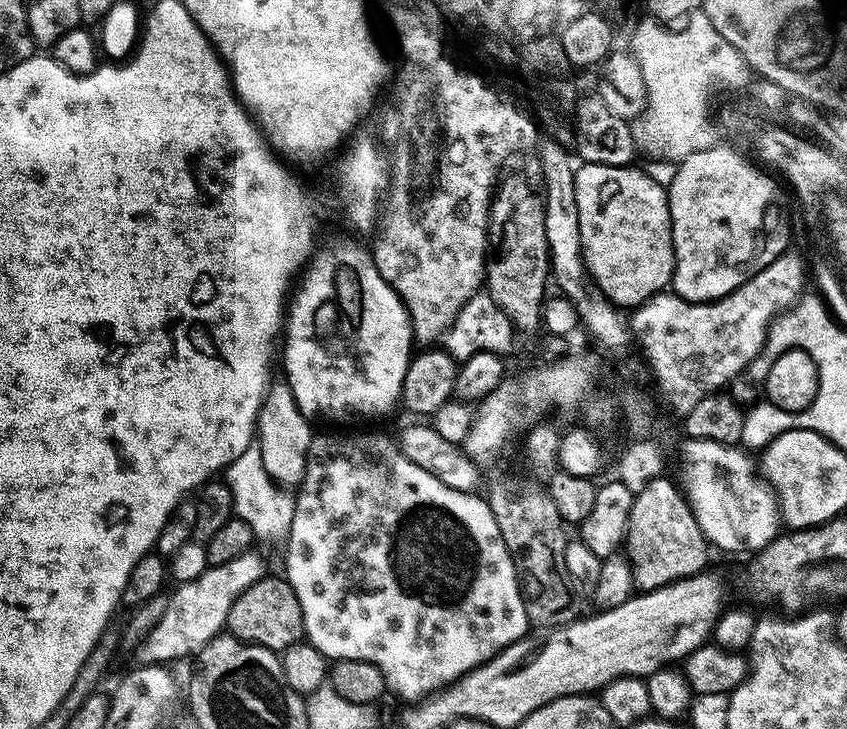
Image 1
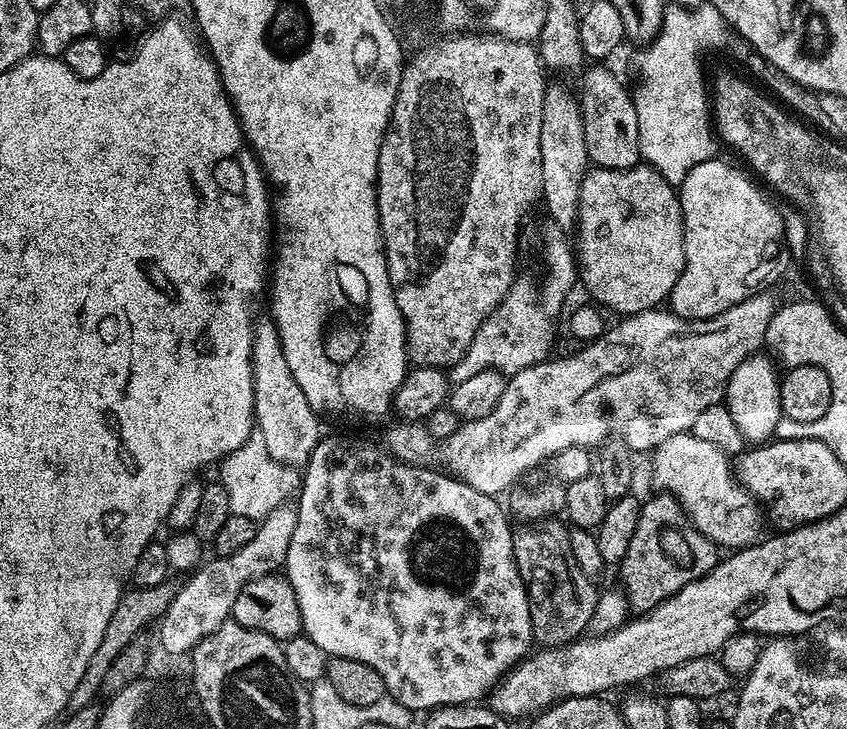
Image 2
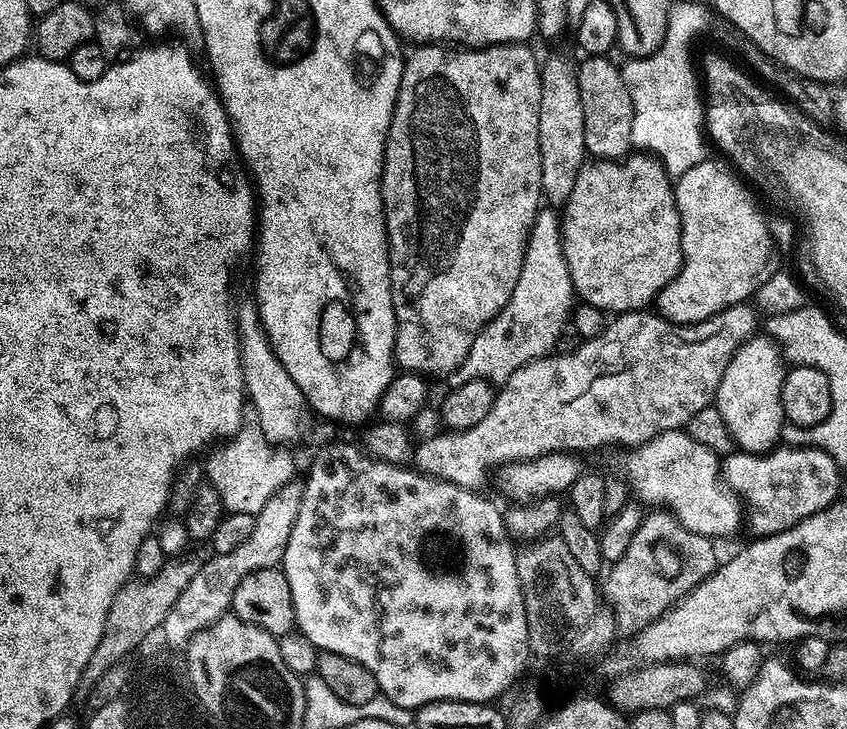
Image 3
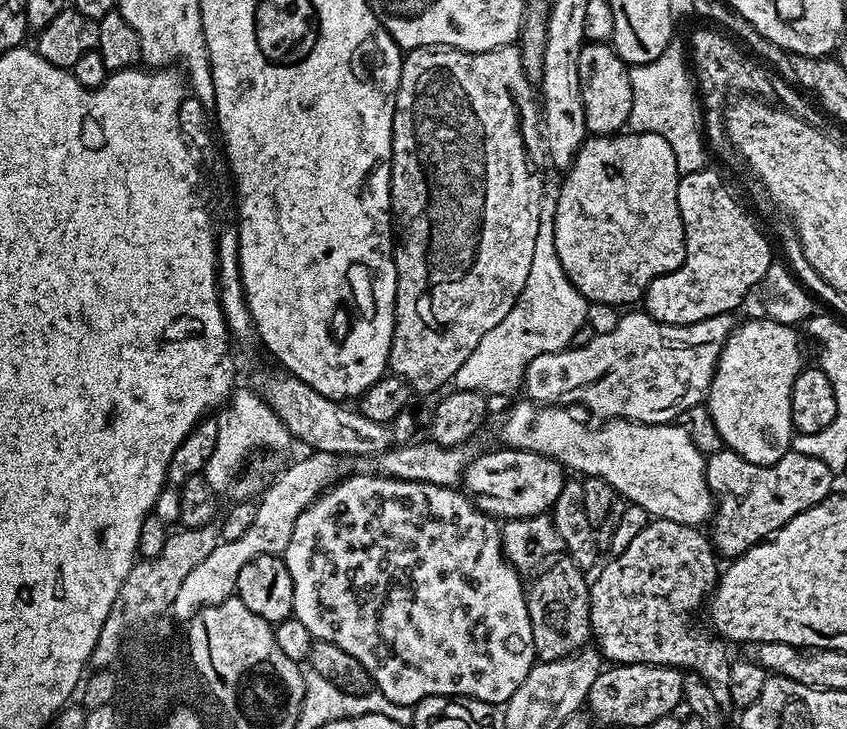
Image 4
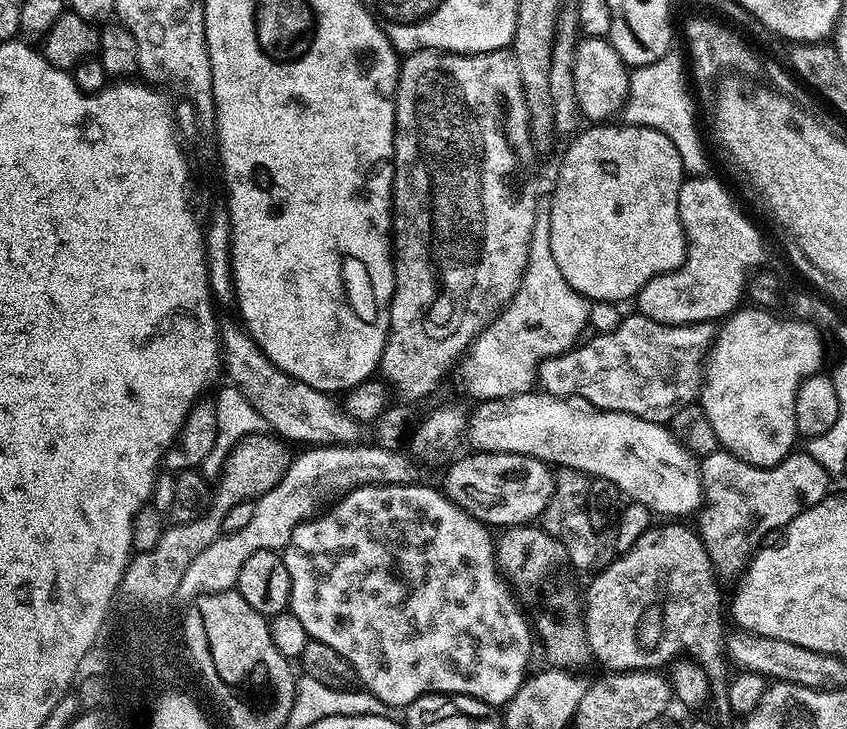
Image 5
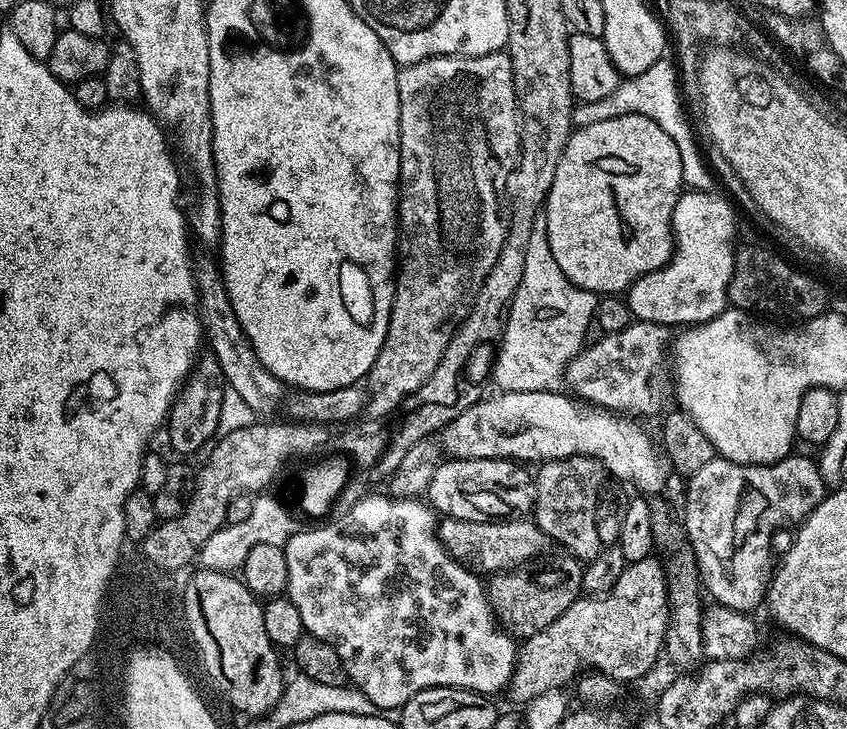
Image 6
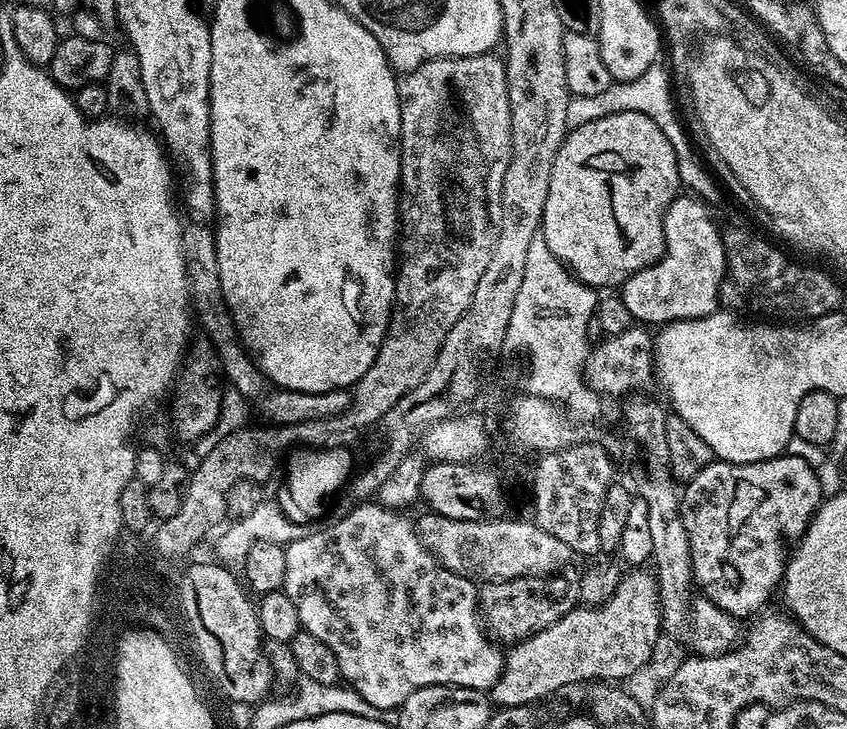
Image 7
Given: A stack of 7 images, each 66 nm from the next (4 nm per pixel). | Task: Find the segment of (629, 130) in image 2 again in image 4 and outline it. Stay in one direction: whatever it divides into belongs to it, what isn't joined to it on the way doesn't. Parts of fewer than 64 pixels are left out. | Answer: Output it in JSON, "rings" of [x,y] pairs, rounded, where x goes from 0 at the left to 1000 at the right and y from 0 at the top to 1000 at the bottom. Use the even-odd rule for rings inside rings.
{"rings":[[[691,59],[687,74],[682,74],[682,112],[687,118],[687,145],[692,162],[692,177],[701,187],[720,187],[731,182],[741,170],[745,151],[745,107],[743,89],[730,75],[721,59]]]}

